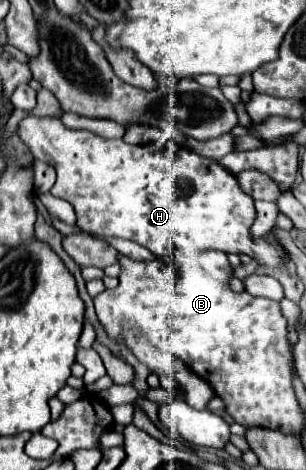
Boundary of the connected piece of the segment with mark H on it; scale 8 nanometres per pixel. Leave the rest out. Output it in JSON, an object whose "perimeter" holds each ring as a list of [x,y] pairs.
{"perimeter":[[[28,115],[18,123],[18,135],[30,149],[34,159],[52,165],[58,173],[52,195],[68,201],[78,217],[78,227],[96,235],[114,235],[130,239],[152,251],[156,257],[166,253],[184,251],[198,253],[204,249],[216,249],[224,253],[246,253],[264,265],[280,267],[286,261],[286,253],[276,247],[270,235],[254,241],[250,237],[250,225],[254,223],[254,199],[240,191],[238,181],[232,173],[220,167],[188,147],[172,143],[170,147],[150,145],[126,145],[122,139],[106,141],[90,131],[74,131],[62,125],[60,117],[36,117]]]}

